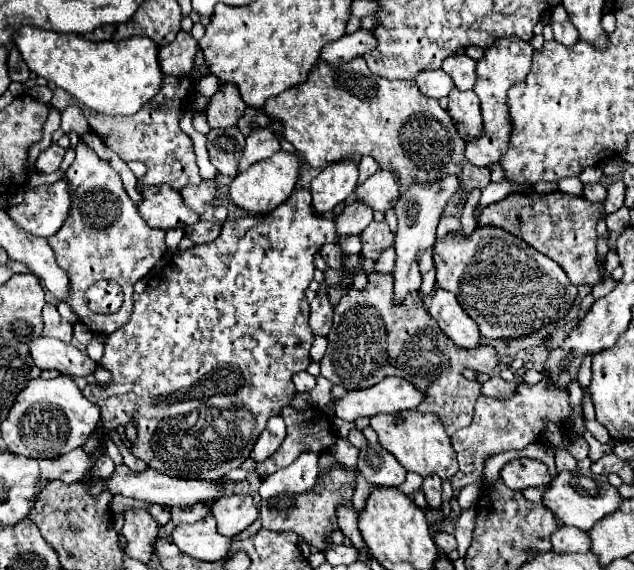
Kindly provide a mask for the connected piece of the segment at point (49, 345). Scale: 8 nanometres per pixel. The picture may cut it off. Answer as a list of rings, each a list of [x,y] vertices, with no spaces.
[[[38,338],[30,344],[30,354],[40,370],[58,370],[66,376],[90,376],[96,372],[96,362],[74,344],[56,338]]]

